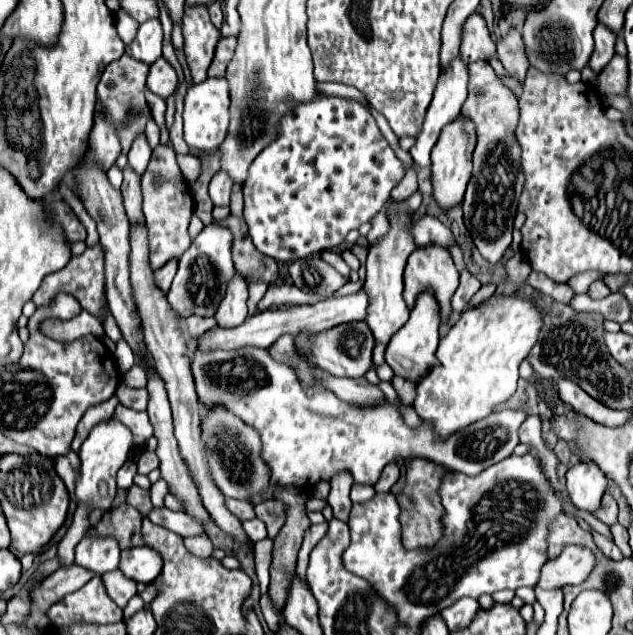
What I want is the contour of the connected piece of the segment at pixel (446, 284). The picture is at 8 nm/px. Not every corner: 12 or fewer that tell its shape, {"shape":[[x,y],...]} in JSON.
{"shape":[[441,246],[417,248],[405,268],[409,308],[431,290],[441,320],[451,318],[459,272]]}

